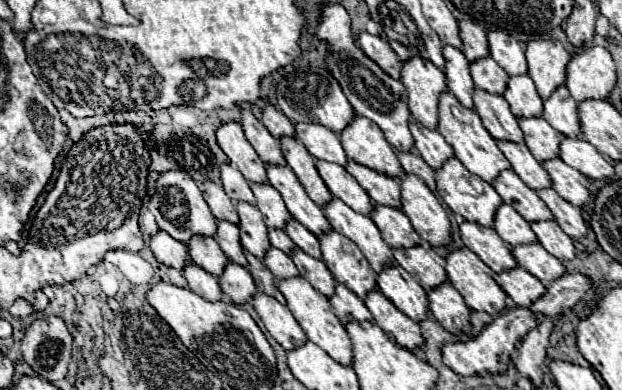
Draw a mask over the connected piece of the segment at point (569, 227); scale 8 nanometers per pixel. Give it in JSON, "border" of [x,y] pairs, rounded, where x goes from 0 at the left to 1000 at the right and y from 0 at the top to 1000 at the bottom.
{"border":[[[865,485],[865,505],[881,526],[881,536],[891,551],[891,567],[904,582],[904,592],[916,608],[939,608],[942,603],[942,572],[936,562],[932,531],[916,526],[907,515],[891,485]]]}

